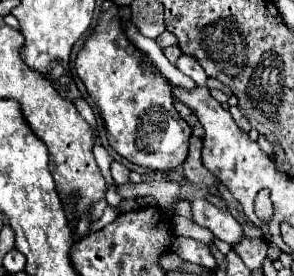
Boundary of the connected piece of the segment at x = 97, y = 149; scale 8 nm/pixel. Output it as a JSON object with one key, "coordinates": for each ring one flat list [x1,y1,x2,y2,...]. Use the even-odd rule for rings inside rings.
{"coordinates":[[96,138,94,140,94,156,96,156,96,162,98,162,98,166,100,166,100,170,102,170,102,174,104,174,104,178,106,178,106,192,114,184,114,180,112,180,112,176,110,176,110,162,112,162,112,156,104,150,104,146,100,144,100,140]]}

